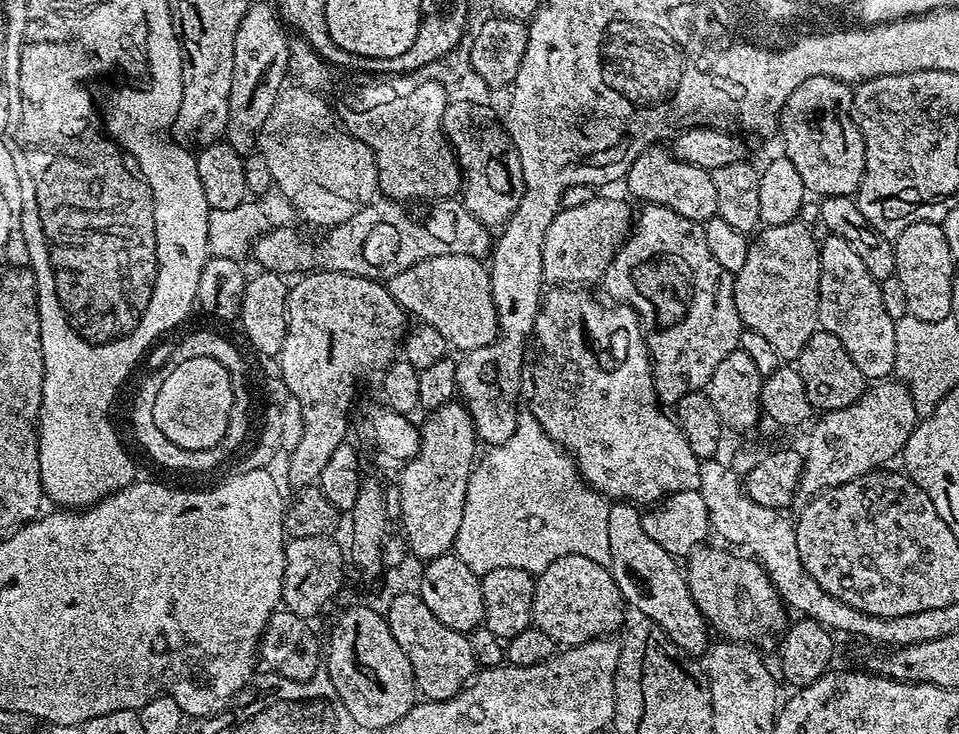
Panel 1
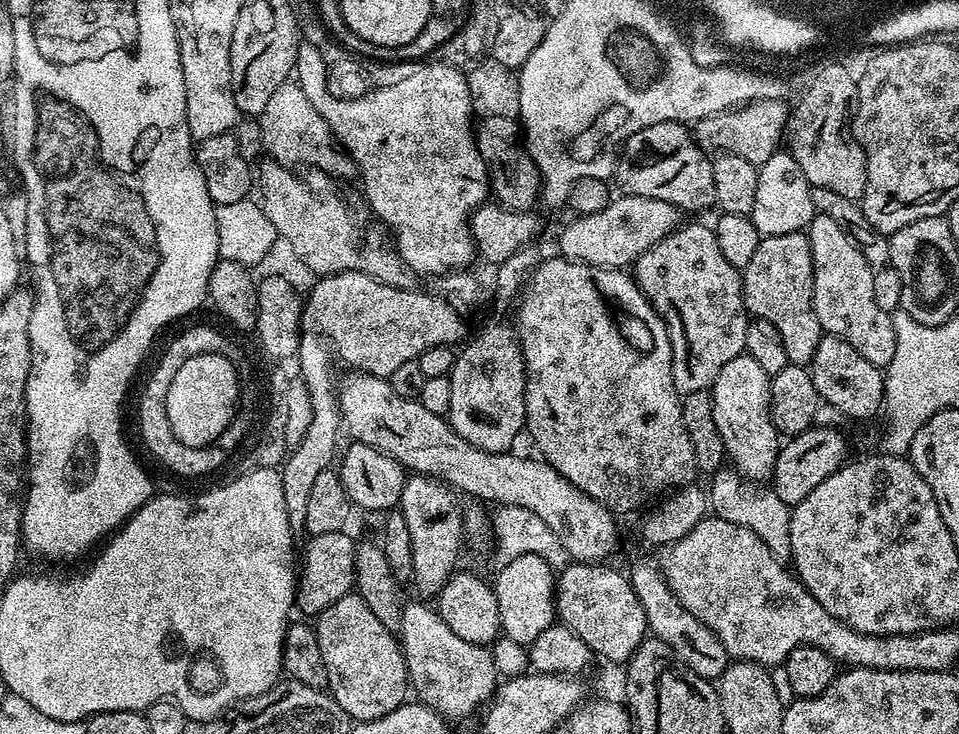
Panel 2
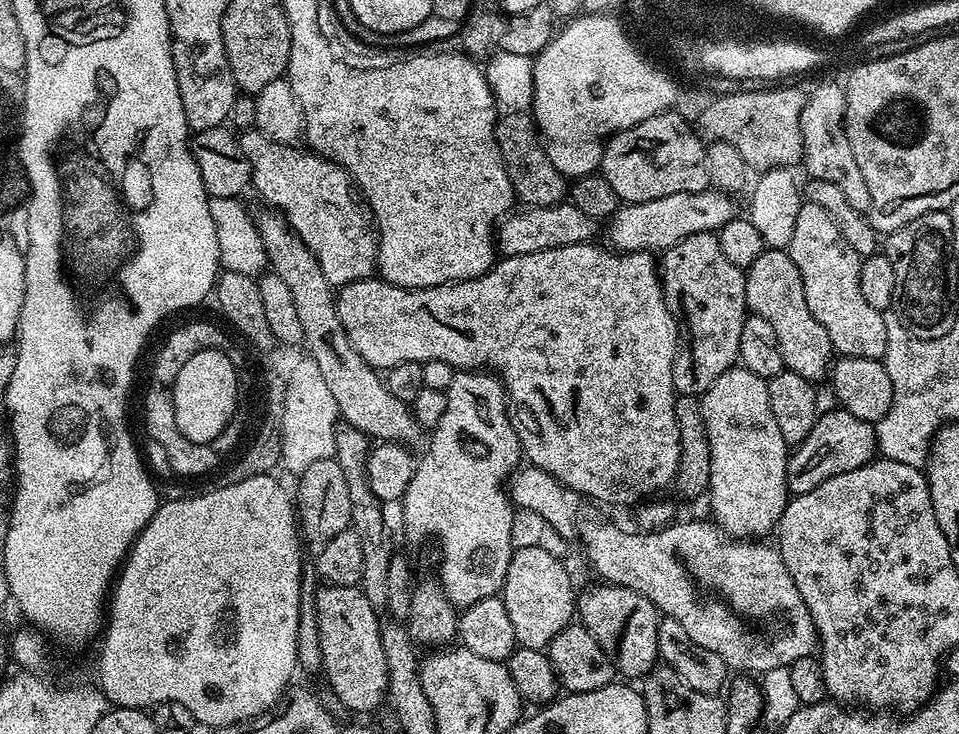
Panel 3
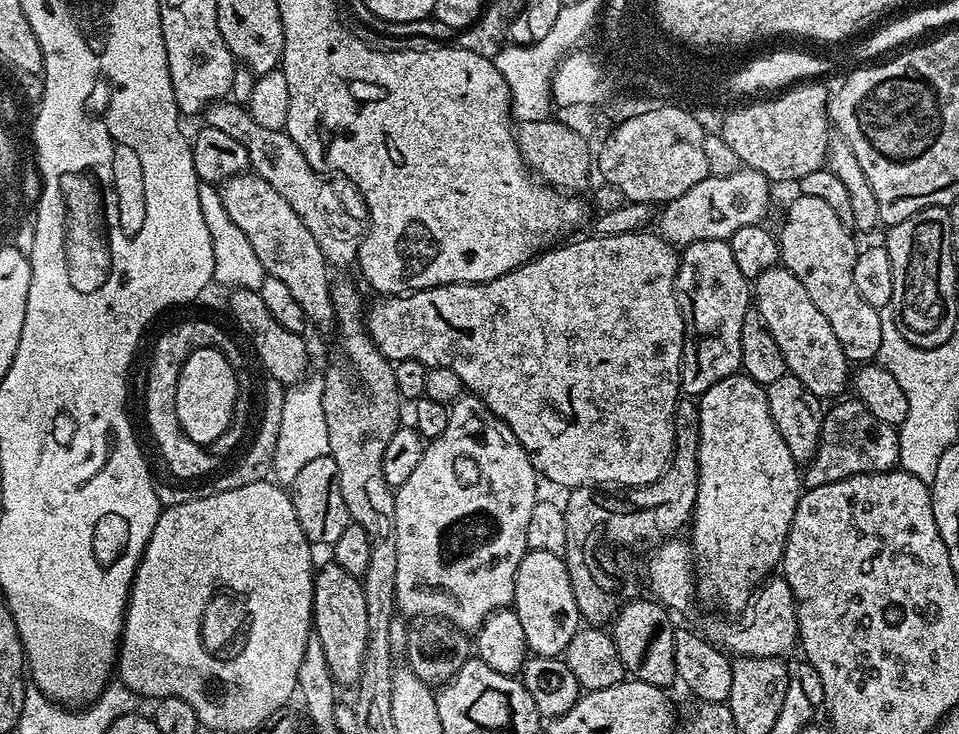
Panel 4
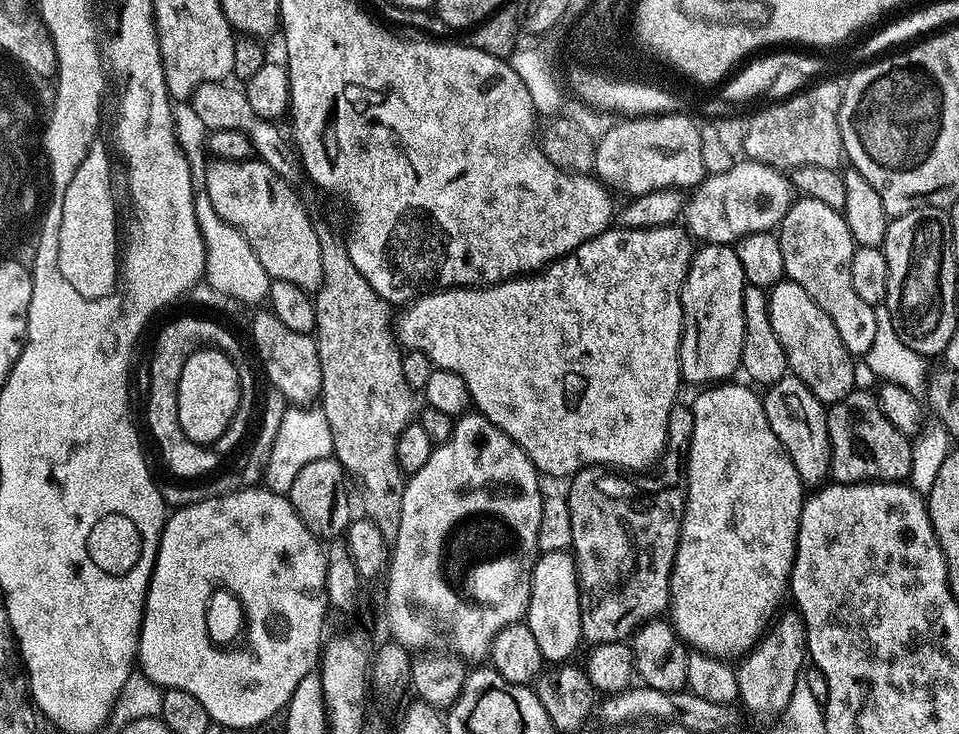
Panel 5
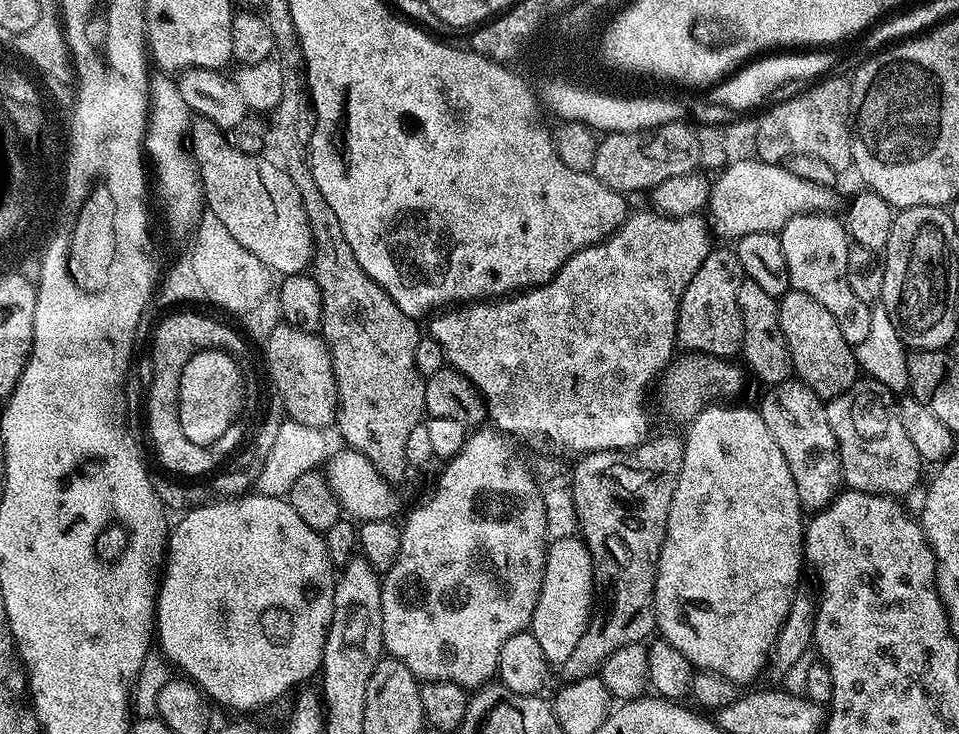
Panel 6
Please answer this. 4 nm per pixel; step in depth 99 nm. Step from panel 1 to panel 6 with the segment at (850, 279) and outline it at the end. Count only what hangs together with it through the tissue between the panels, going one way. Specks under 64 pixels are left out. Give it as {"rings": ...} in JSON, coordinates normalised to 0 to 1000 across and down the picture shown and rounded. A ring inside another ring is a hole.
{"rings":[[[857,289],[832,292],[813,311],[811,320],[815,330],[815,346],[820,346],[820,368],[824,373],[825,391],[836,401],[845,401],[849,411],[856,414],[870,432],[870,439],[874,439],[874,446],[878,448],[878,460],[882,460],[882,466],[891,471],[901,465],[907,451],[909,422],[903,411],[899,411],[899,406],[891,402],[891,395],[886,395],[886,384],[882,384],[882,351],[886,337],[884,313],[880,309],[879,298],[871,300],[870,296],[871,293]]]}

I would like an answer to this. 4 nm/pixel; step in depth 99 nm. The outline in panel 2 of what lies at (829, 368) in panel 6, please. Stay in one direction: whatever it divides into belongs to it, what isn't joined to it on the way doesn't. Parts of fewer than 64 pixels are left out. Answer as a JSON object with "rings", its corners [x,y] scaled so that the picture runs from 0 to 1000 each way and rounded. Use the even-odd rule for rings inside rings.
{"rings":[[[842,315],[796,323],[786,351],[774,366],[776,418],[789,436],[803,439],[820,471],[823,496],[846,497],[857,448],[847,416],[847,353]]]}

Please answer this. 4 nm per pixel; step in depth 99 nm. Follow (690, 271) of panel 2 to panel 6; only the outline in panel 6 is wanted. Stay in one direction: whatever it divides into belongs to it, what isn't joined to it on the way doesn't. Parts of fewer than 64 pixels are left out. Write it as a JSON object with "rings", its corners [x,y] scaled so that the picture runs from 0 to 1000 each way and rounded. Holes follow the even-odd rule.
{"rings":[[[743,337],[736,357],[728,362],[724,379],[715,390],[709,407],[705,435],[705,460],[710,475],[732,485],[763,488],[772,478],[772,443],[770,422],[770,390],[777,380],[774,362],[762,337]]]}

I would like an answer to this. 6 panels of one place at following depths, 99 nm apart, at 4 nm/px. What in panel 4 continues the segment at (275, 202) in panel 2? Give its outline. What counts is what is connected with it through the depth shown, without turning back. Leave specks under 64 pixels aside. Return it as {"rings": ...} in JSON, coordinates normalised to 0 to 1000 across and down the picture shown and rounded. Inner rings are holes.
{"rings":[[[241,135],[226,136],[213,149],[211,163],[216,173],[231,177],[235,183],[240,183],[240,188],[248,188],[248,193],[257,199],[262,233],[282,248],[282,253],[286,253],[286,259],[290,259],[290,264],[294,264],[294,270],[302,275],[307,292],[311,292],[311,297],[319,302],[319,313],[327,319],[327,330],[332,330],[339,354],[347,366],[363,365],[366,360],[368,364],[372,358],[375,331],[380,328],[384,304],[384,283],[380,279],[377,264],[366,248],[358,243],[343,243],[339,236],[330,234],[327,226],[319,221],[319,210],[311,204],[299,178],[277,177],[277,172],[269,172],[258,146]]]}

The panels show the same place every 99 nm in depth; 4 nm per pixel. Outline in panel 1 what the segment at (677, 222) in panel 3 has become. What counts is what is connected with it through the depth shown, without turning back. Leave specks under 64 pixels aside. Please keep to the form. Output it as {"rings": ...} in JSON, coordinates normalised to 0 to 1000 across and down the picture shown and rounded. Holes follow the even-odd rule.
{"rings":[[[619,270],[615,275],[610,275],[607,281],[584,285],[583,292],[578,297],[578,302],[574,302],[574,311],[569,313],[569,324],[565,335],[565,368],[567,369],[567,380],[572,388],[613,390],[616,381],[625,383],[629,377],[632,362],[659,315],[661,283],[659,289],[658,281],[654,278],[656,274],[651,272]]]}

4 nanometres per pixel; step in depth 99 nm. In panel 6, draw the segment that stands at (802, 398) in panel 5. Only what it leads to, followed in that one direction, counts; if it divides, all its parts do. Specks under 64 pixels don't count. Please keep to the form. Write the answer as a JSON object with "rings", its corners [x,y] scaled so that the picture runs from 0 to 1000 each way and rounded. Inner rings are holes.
{"rings":[[[827,515],[806,523],[790,549],[790,560],[795,575],[803,591],[807,591],[807,602],[811,602],[811,613],[815,613],[815,624],[820,624],[820,635],[824,635],[824,646],[828,651],[828,662],[832,662],[832,678],[839,693],[854,695],[873,674],[878,659],[876,640],[876,614],[870,597],[870,586],[865,586],[865,575],[861,569],[861,550],[849,537],[833,515]]]}

